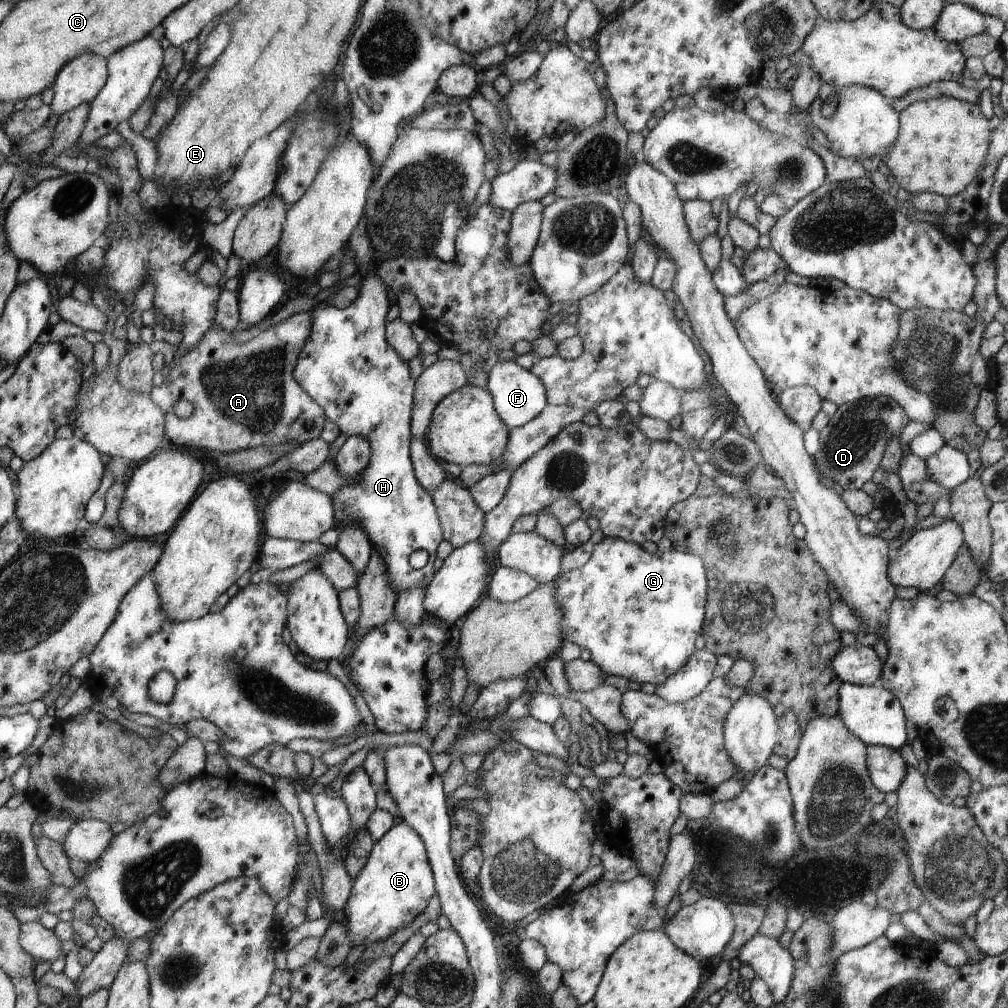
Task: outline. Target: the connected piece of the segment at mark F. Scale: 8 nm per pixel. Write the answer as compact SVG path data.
M500 360L498 364L494 364L490 368L486 388L492 394L493 406L498 417L509 430L522 427L536 419L548 404L543 381L530 370L521 368L516 361Z

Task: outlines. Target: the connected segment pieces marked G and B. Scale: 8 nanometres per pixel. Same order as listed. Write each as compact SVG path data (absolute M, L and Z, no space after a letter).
M605 537L602 542L595 546L592 558L586 564L580 568L564 572L564 575L559 576L559 579L553 581L553 584L556 586L556 602L560 604L560 608L564 612L564 643L572 642L572 644L577 644L580 649L588 650L591 655L591 662L599 665L605 676L622 676L622 678L625 678L629 682L640 684L652 683L660 686L674 676L676 672L679 672L684 667L684 664L688 663L688 660L693 656L692 652L696 650L694 642L696 642L700 630L703 630L702 624L705 624L704 618L707 618L707 616L704 616L706 580L709 580L706 578L706 568L704 568L703 558L692 553L682 553L674 549L668 550L668 552L658 551L656 554L650 554L650 552L646 552L638 544L610 537Z
M405 821L395 824L374 844L368 862L353 880L352 894L344 906L346 917L343 921L352 945L368 947L374 942L382 943L420 916L428 906L428 900L434 896L433 871L427 848L416 830Z

